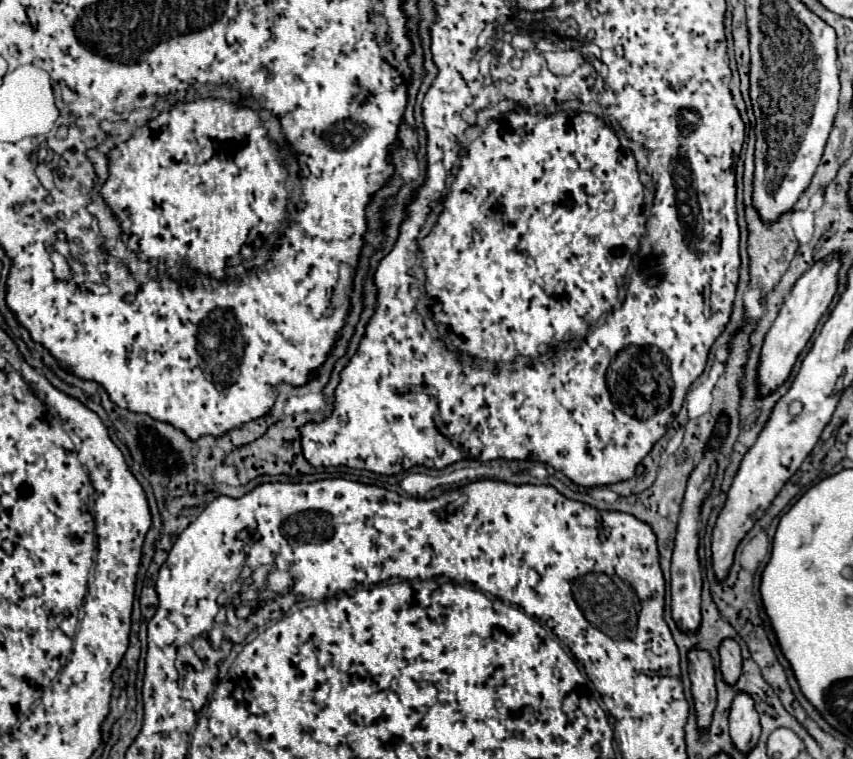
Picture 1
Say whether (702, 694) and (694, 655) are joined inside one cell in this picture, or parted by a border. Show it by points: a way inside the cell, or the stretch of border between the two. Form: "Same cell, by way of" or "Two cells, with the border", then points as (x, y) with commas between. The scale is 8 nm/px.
Same cell, by way of (699, 675)

